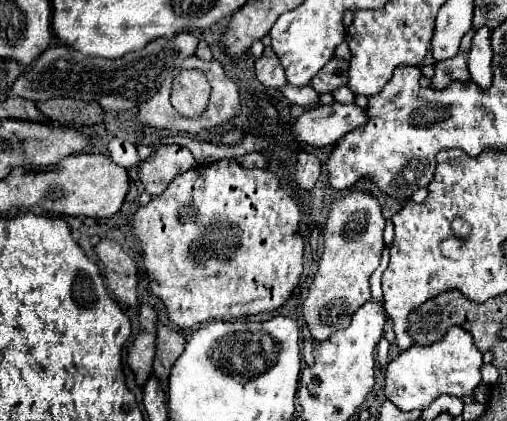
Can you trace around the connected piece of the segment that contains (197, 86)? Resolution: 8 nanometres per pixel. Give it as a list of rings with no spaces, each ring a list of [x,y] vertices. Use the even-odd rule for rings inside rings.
[[[181,70],[179,78],[173,80],[171,104],[183,116],[197,116],[207,108],[211,86],[205,72]]]

